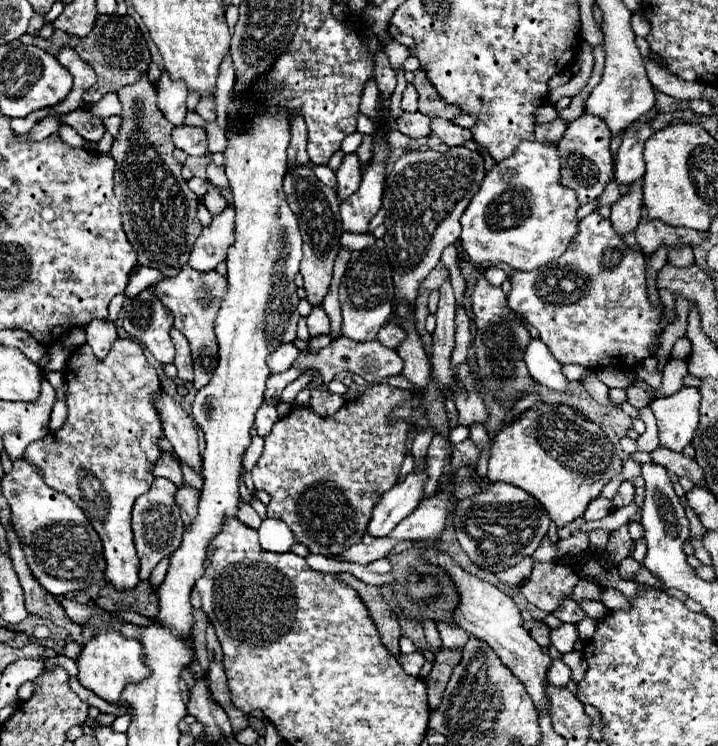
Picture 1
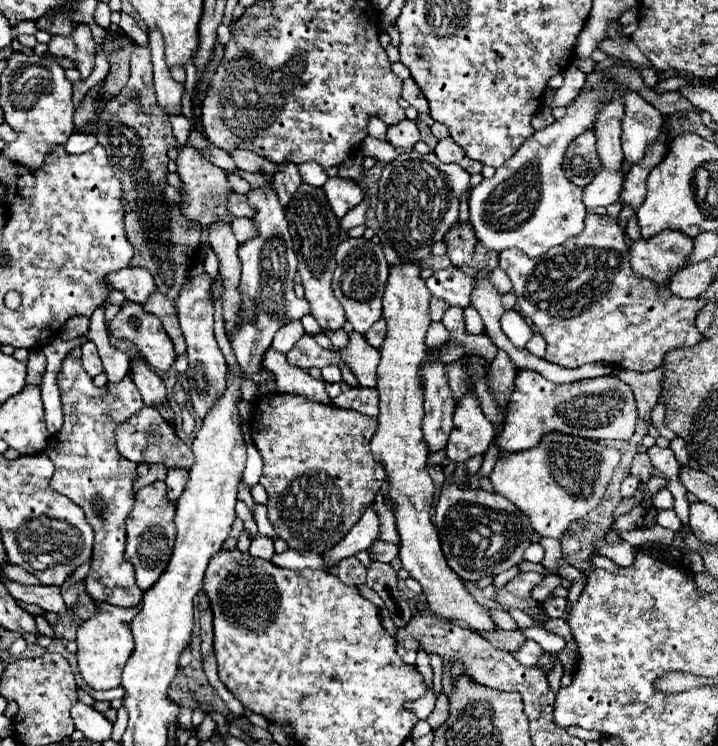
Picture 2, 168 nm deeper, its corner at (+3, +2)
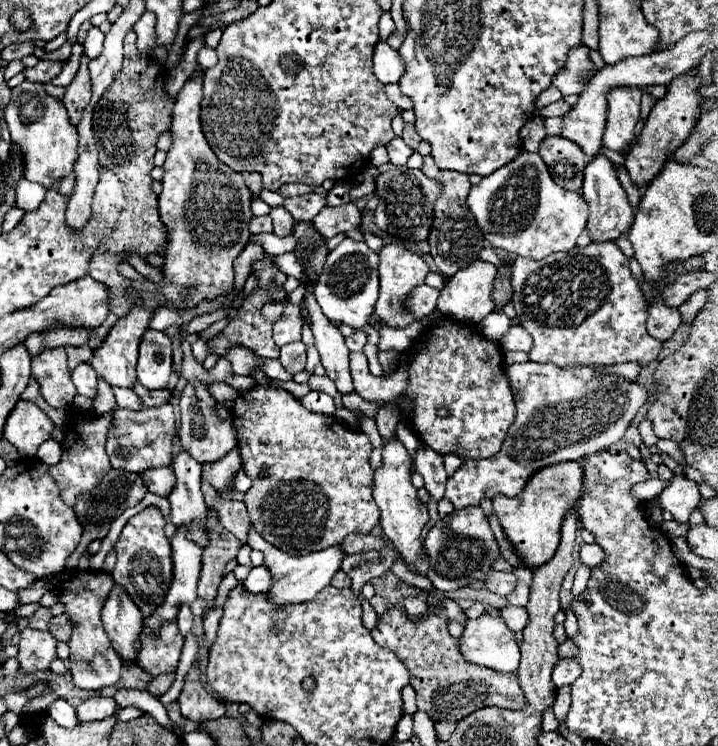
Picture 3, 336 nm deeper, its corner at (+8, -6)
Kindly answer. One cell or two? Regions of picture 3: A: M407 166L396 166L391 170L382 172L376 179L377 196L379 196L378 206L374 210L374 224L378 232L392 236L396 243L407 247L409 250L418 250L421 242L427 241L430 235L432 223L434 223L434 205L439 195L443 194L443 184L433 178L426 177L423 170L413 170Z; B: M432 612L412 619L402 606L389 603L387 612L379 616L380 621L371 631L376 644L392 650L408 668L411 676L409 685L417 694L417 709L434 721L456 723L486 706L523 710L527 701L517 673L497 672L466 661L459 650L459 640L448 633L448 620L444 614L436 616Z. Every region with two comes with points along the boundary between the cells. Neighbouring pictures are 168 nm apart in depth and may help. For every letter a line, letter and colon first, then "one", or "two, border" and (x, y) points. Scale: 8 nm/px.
A: one
B: one

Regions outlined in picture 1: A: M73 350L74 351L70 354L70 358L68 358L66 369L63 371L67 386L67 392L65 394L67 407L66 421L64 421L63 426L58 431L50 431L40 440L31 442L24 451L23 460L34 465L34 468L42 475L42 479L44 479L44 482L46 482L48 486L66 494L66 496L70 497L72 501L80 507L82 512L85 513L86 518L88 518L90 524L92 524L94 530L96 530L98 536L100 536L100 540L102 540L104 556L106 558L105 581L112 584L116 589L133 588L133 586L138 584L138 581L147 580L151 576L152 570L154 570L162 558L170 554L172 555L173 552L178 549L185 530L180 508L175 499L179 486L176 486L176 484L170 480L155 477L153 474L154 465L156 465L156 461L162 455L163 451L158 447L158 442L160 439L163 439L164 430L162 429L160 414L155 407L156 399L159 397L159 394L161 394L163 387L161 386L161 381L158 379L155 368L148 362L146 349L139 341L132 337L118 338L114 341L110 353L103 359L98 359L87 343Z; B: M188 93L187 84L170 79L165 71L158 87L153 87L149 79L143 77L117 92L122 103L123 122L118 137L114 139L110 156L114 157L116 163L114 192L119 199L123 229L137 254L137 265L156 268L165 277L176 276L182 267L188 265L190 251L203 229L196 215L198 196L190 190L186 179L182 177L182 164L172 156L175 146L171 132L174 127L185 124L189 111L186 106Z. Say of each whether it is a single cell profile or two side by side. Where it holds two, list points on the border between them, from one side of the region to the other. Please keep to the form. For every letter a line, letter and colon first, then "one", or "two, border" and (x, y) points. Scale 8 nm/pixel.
A: two, border (155, 477), (148, 489), (133, 502), (130, 512), (130, 527), (139, 558), (140, 579)
B: two, border (155, 87), (157, 108), (174, 126)

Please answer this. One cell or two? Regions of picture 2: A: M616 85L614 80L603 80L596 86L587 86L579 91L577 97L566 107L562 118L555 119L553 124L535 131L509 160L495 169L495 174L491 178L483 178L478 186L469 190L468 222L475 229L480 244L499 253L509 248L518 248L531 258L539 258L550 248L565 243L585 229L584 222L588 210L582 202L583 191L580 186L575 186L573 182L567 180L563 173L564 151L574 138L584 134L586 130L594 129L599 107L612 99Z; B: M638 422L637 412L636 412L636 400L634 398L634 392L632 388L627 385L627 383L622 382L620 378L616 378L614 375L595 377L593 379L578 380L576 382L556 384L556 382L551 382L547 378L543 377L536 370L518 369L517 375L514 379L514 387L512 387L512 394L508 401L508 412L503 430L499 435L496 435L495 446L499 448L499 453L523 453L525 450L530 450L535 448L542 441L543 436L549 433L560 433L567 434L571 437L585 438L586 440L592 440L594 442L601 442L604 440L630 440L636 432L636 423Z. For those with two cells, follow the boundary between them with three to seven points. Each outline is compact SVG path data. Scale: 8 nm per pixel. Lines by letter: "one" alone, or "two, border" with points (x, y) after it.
A: one
B: one

